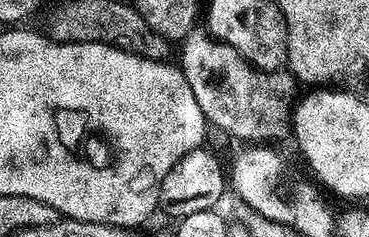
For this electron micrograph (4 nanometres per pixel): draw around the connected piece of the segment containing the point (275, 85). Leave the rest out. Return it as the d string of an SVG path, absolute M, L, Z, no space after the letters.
M196 26L185 40L181 41L182 61L180 67L188 86L192 86L192 95L196 103L205 114L207 121L214 124L222 132L235 136L238 140L251 140L249 143L254 146L270 146L274 140L282 140L291 135L292 132L292 111L296 103L294 87L296 81L289 71L279 70L276 72L261 72L253 64L247 62L232 46L219 44L211 38L205 27Z

